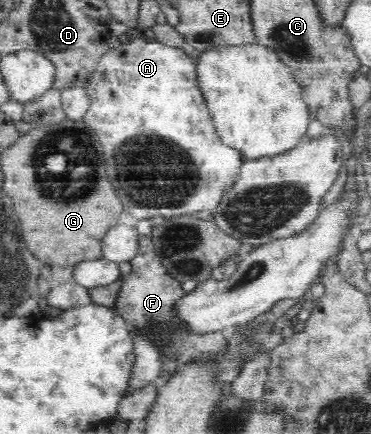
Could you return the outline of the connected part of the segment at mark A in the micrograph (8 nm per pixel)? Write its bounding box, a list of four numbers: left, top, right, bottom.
[83,39,245,219]

